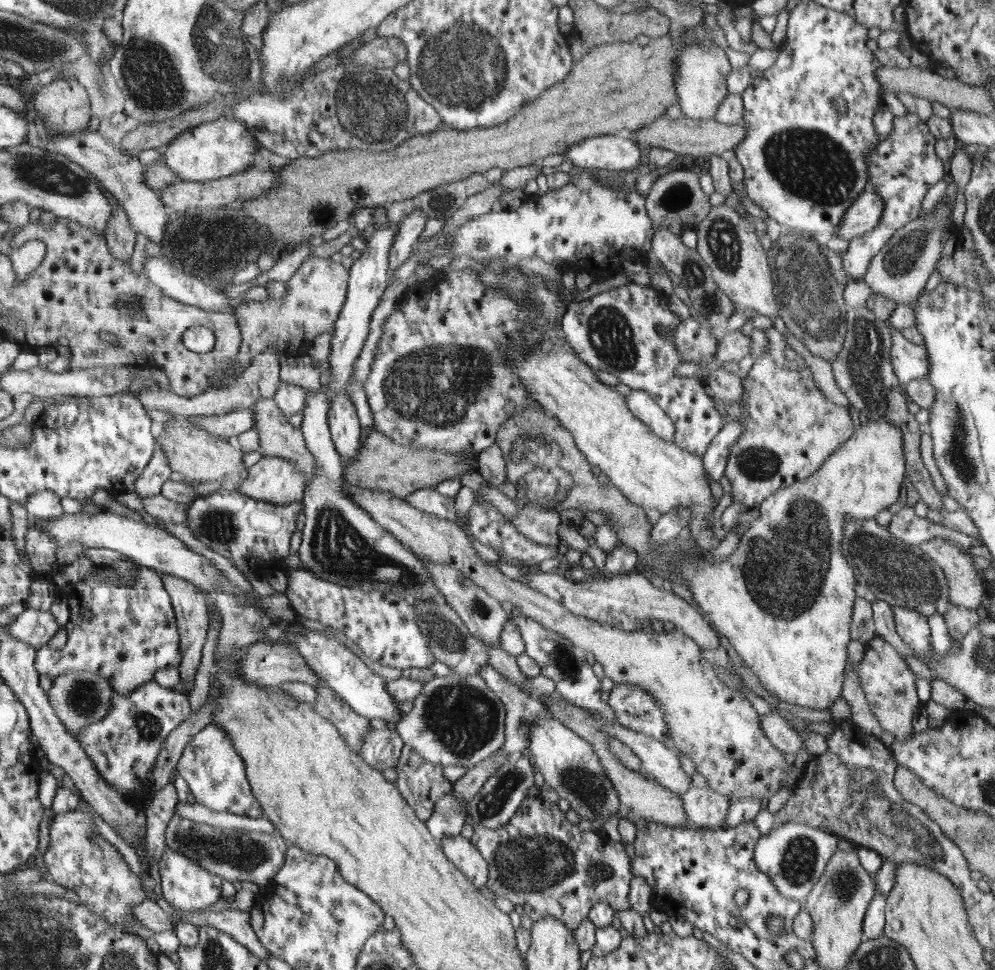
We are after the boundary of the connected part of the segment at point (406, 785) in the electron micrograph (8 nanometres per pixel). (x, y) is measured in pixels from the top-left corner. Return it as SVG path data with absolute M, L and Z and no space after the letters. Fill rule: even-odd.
M403 745L395 766L400 794L424 821L432 817L440 798L452 790L452 782L442 776L442 768L424 758L412 746Z

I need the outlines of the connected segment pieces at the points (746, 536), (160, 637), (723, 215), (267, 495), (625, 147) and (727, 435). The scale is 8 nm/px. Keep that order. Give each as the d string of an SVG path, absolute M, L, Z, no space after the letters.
M863 420L858 428L854 429L852 437L844 441L826 460L820 468L810 477L792 483L783 489L778 489L772 496L764 499L758 506L758 517L750 522L750 528L740 538L738 547L729 560L715 563L711 558L700 558L700 556L679 556L675 561L677 566L678 579L684 577L688 589L692 591L696 602L708 614L708 618L714 623L714 629L718 630L734 646L736 652L746 662L752 672L760 678L762 686L778 703L783 706L809 707L814 710L831 709L836 700L842 699L844 684L844 668L848 660L848 644L851 641L851 623L853 607L855 604L857 577L855 571L848 565L843 554L843 546L840 545L844 538L844 524L846 520L872 520L882 510L894 510L903 500L904 478L906 478L906 461L904 460L904 449L902 449L902 437L898 426L886 421Z
M97 564L98 572L96 569L92 570L85 576L85 578L77 583L76 592L78 593L77 600L74 602L74 610L70 614L69 621L64 628L68 631L68 641L62 649L48 650L45 646L36 648L35 667L40 677L56 677L66 670L78 671L88 670L92 673L99 674L108 679L113 687L113 691L123 696L129 696L135 692L141 685L146 685L146 682L150 682L155 678L155 673L160 669L166 667L178 667L183 660L182 644L179 641L178 620L175 618L175 609L171 603L171 596L169 592L165 590L165 583L163 578L154 570L148 570L148 568L142 568L140 572L140 578L138 578L138 584L134 584L132 587L119 586L119 577L115 574L115 571L110 569L109 566Z
M722 204L711 208L711 212L696 228L697 252L712 269L712 278L733 303L750 308L774 321L780 307L774 298L774 278L768 256L760 246L752 219L741 210Z
M264 455L249 468L248 477L236 489L248 498L288 506L301 502L306 488L304 474L290 460Z
M599 135L578 142L564 154L567 161L581 169L629 170L640 163L638 144L630 138Z
M736 418L736 422L725 422L715 440L708 446L707 453L703 454L702 458L709 484L720 482L720 478L725 475L730 449L746 428L743 419Z

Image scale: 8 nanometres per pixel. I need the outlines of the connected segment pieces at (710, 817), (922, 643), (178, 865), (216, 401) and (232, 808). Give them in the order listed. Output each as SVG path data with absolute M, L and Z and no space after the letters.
M691 786L682 794L686 819L693 828L723 828L732 799L709 788Z
M893 608L893 622L896 633L916 653L916 658L935 651L930 643L931 631L926 616L912 609Z
M168 847L164 849L161 860L158 862L161 877L162 897L174 908L186 913L196 912L212 906L222 896L223 879L219 875L198 866L196 860L186 858L180 852L172 852Z
M268 348L267 352L256 356L250 366L245 368L242 375L236 379L230 387L226 388L208 388L204 393L196 396L183 397L172 391L164 391L157 389L149 389L139 391L136 398L143 403L146 411L162 410L162 412L170 412L173 415L183 415L184 417L197 416L214 416L226 414L239 408L248 408L262 400L262 398L273 399L274 392L278 390L281 383L279 360L273 352L274 348Z
M210 722L188 741L176 769L186 780L196 803L214 812L231 812L248 818L264 816L263 807L260 806L247 779L246 763L232 746L228 734L222 728L218 728L216 722Z

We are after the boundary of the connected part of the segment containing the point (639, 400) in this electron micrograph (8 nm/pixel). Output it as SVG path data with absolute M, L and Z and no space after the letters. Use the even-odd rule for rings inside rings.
M632 389L626 396L626 402L628 409L632 410L636 418L647 423L656 435L668 442L674 441L674 432L676 432L674 423L647 392Z

